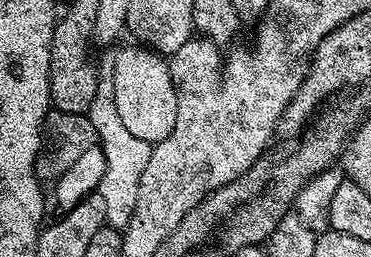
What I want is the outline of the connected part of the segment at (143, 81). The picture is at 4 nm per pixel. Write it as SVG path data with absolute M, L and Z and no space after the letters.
M131 44L116 56L110 81L121 125L134 138L158 143L168 136L176 124L176 92L172 86L167 59L145 45Z

